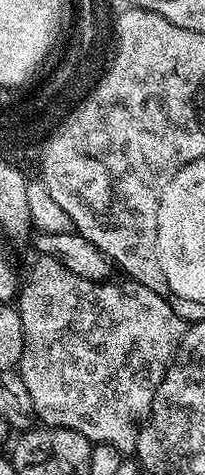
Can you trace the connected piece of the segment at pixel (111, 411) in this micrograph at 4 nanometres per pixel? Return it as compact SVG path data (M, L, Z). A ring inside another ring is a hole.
M38 256L34 262L34 267L30 270L30 275L24 278L20 289L16 295L16 309L20 316L20 324L24 324L24 352L18 361L18 374L27 388L30 397L30 405L43 427L59 426L70 431L76 431L88 439L92 444L106 444L114 446L124 456L135 453L137 438L140 430L145 426L147 418L150 416L150 409L153 404L153 397L160 382L164 380L165 372L170 366L170 362L177 352L182 337L188 327L186 319L180 317L176 312L172 312L169 302L161 298L156 292L152 292L146 286L137 284L131 285L131 290L125 290L122 286L113 286L110 280L93 282L86 280L84 276L76 276L76 272L68 272L64 264L60 264L56 259L49 256Z

